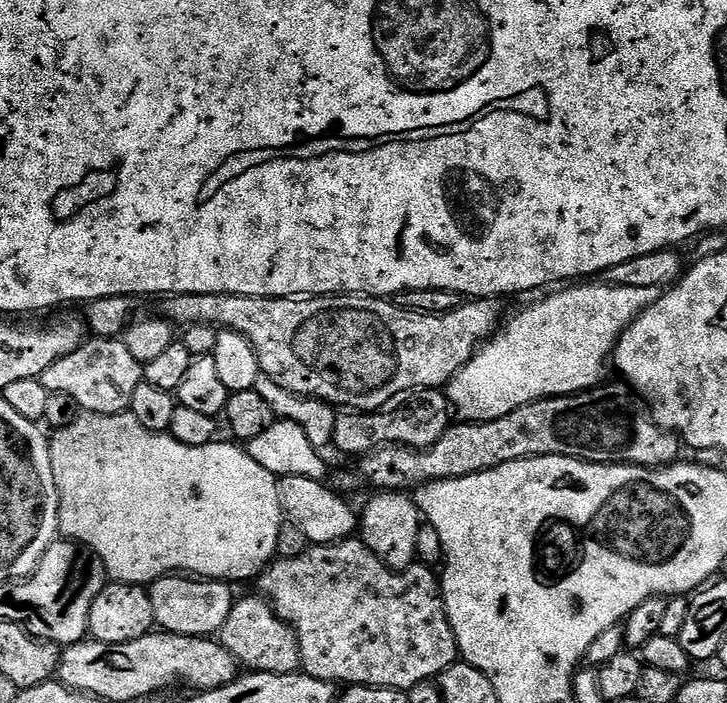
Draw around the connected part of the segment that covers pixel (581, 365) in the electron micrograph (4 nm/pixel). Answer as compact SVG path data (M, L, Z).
M580 282L556 291L560 290L522 309L512 321L509 319L492 339L481 344L467 366L446 385L451 411L455 415L457 412L461 421L485 424L522 406L534 404L537 400L574 396L578 392L589 392L591 388L597 387L603 381L600 379L604 376L604 367L607 364L609 367L610 357L615 353L620 335L662 295L658 288L637 290L630 286L614 286L603 282Z

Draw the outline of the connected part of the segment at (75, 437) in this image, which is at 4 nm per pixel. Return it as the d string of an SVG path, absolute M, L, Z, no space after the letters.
M131 411L120 412L116 416L93 416L91 414L81 415L80 421L76 424L71 424L65 428L59 429L51 437L48 449L50 450L50 462L52 463L52 469L54 470L54 482L56 483L56 489L58 490L58 518L60 519L60 531L61 537L69 540L76 541L77 544L84 544L90 550L94 550L98 554L98 558L102 558L104 568L107 570L109 577L117 584L134 584L137 586L151 586L155 580L160 580L164 576L171 576L173 574L187 574L192 578L203 578L205 580L223 580L225 582L233 582L232 580L252 580L255 581L259 577L260 573L265 568L269 567L277 559L277 546L279 540L279 531L282 530L282 526L286 521L284 515L284 507L280 501L280 485L278 478L274 474L270 474L270 470L262 470L262 466L251 462L243 462L239 464L238 461L232 457L232 452L226 445L220 444L221 442L213 442L206 446L182 446L182 442L178 442L171 434L161 434L158 432L147 432L142 426L142 422L138 422L138 418L134 418Z

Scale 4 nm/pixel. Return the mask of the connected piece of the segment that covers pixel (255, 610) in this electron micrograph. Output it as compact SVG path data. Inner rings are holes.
M253 594L233 603L230 618L226 618L226 622L220 627L218 643L232 655L237 665L244 667L245 664L245 669L253 672L290 674L301 671L296 631L259 595Z

